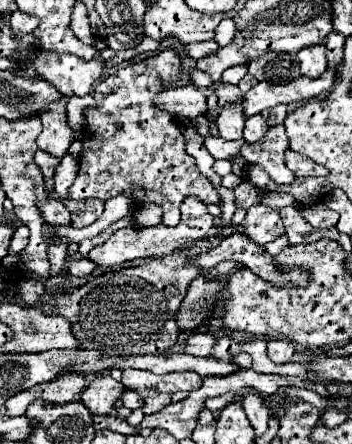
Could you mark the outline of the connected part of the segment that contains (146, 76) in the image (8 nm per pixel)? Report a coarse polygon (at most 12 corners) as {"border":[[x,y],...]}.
{"border":[[164,50],[96,84],[72,200],[126,192],[176,226],[188,196],[222,204],[186,154]]}

